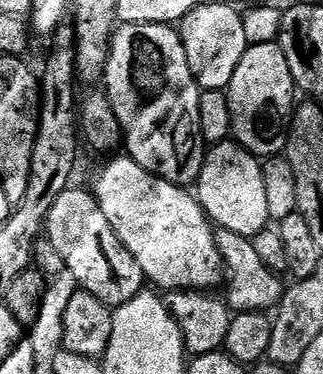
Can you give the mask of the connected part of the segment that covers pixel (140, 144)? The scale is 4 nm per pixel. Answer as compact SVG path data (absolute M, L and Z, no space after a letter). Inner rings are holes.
M120 24L113 33L103 87L119 117L128 158L169 183L196 184L207 154L199 113L202 90L191 73L180 30L173 25Z

